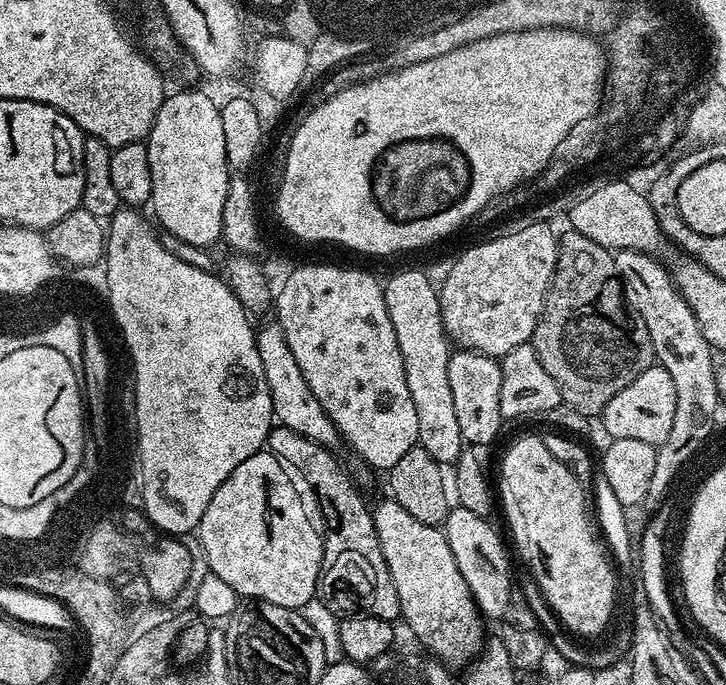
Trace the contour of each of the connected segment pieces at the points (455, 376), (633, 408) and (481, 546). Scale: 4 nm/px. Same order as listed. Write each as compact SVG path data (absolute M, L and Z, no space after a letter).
M467 350L453 351L450 358L450 391L454 398L454 411L458 417L458 430L462 430L465 445L492 444L505 423L500 413L502 398L502 370L495 356Z
M659 366L642 370L630 386L618 390L610 402L606 402L602 413L604 428L611 439L638 438L638 442L650 442L659 446L670 435L674 421L675 392L674 381L670 374Z
M452 506L442 525L446 542L450 542L450 554L454 554L454 562L458 570L462 570L462 578L466 578L466 586L470 586L472 599L488 618L506 615L512 594L514 596L514 572L512 568L508 569L504 540L496 533L492 522L487 516L474 514L474 510Z

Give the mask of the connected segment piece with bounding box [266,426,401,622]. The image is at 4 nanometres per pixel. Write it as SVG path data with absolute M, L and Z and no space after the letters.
M279 426L273 427L266 448L293 473L301 472L304 475L305 482L312 487L320 503L320 512L324 515L324 557L320 563L319 600L340 618L373 616L399 621L398 594L394 590L386 558L382 558L382 546L378 542L369 505L364 505L355 482L348 477L347 470L335 456L337 453L310 438L302 438L302 434L297 434L295 430Z

